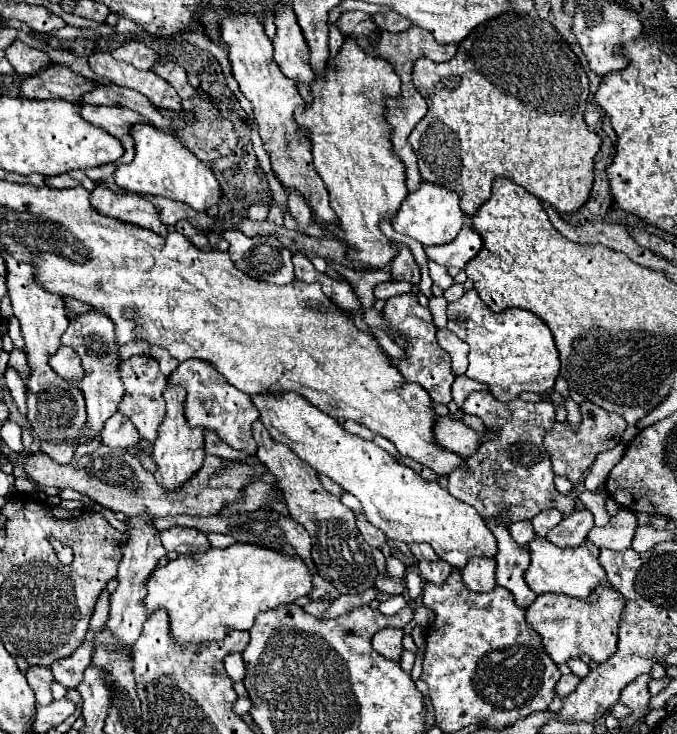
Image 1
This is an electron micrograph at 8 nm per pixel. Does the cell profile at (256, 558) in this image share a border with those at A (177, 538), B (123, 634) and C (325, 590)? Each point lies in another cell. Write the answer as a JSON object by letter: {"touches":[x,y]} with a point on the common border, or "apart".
{"A":{"touches":[194,553]},"B":{"touches":[145,591]},"C":{"touches":[312,583]}}

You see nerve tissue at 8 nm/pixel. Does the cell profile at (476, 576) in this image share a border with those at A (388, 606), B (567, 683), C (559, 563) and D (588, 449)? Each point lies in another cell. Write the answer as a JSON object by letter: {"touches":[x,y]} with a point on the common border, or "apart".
{"A":"apart","B":"apart","C":"apart","D":"apart"}

